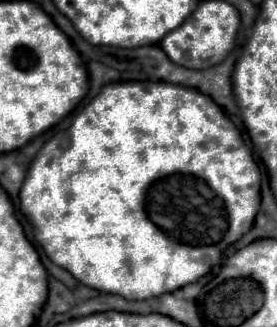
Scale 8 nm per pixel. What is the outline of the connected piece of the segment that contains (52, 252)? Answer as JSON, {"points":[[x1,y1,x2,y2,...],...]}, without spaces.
{"points":[[131,81,131,83,105,85,103,91,73,119,73,123,65,131,57,133,43,145,43,149,33,159,27,171,19,199,21,199,21,213,29,219,35,241,43,247,43,251,55,265,67,269,77,281,81,281,91,289,97,289,101,293,121,295,129,301,143,301,149,297,171,293,189,283,195,283,199,277,207,275,213,269,213,263,219,265,223,251,235,241,239,241,255,221,261,201,259,181,261,173,257,163,253,161,251,149,243,143,237,127,227,119,223,109,211,97,195,89,163,81]]}

